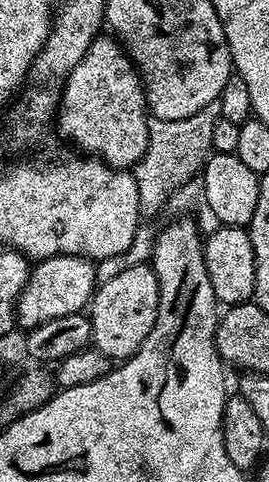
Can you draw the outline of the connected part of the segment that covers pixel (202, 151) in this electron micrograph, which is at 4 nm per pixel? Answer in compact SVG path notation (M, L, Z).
M218 102L208 104L208 108L200 108L196 116L188 116L184 120L150 118L150 139L146 154L132 170L140 196L138 212L143 219L156 217L165 208L166 202L168 206L187 182L201 175L202 167L214 149L212 128L216 128L216 120L221 118L222 109Z

